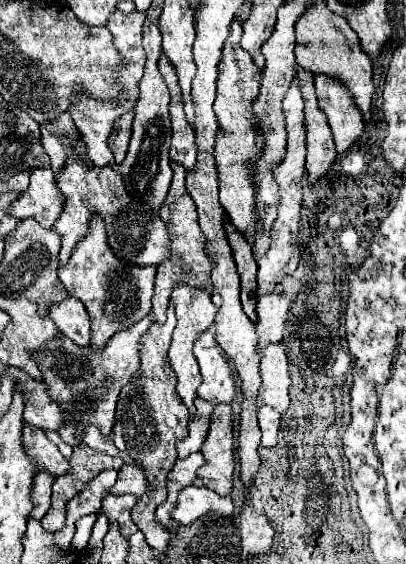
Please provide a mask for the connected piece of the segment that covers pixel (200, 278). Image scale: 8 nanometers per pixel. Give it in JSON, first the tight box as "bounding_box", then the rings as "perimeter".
{"bounding_box":[153,163,211,323],"perimeter":[[[171,163],[173,167],[173,183],[171,189],[165,197],[165,203],[159,211],[161,219],[167,223],[167,231],[169,231],[169,239],[171,239],[171,259],[167,263],[161,263],[157,267],[157,277],[155,277],[155,295],[153,295],[153,315],[157,323],[165,323],[167,317],[167,307],[169,307],[169,295],[175,289],[175,285],[179,283],[187,283],[189,287],[197,287],[197,289],[211,289],[211,257],[207,253],[207,241],[205,235],[199,229],[197,223],[197,211],[195,211],[195,203],[193,199],[187,195],[183,183],[185,183],[185,175],[187,171],[183,171],[177,163]]]}

